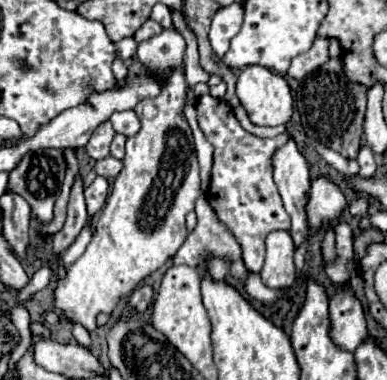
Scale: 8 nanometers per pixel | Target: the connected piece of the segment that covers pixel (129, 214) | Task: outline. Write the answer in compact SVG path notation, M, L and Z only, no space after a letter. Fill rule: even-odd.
M175 28L163 30L159 36L153 36L137 46L139 62L147 68L149 74L159 76L163 82L161 94L155 98L139 100L139 104L135 106L135 112L141 120L141 130L135 136L127 138L127 152L125 158L121 160L123 168L115 178L111 194L101 210L93 240L87 246L85 254L65 268L65 278L59 278L57 282L53 310L61 312L61 318L65 322L81 324L89 334L93 334L97 328L95 318L99 312L111 314L113 308L119 304L119 300L127 298L135 290L139 280L143 280L145 276L149 276L159 266L163 266L169 258L175 256L175 252L181 248L181 244L187 238L185 216L195 208L195 200L203 194L199 186L199 164L197 164L193 134L183 116L185 94L189 88L185 82L183 56L185 56L185 40ZM165 70L169 70L171 74L167 76Z

